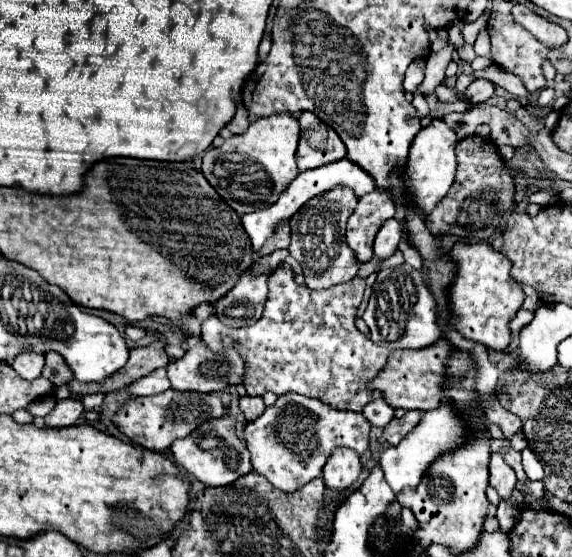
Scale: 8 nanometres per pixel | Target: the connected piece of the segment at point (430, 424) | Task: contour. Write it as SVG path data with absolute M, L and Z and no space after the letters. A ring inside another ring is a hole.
M449 403L439 407L439 409L425 411L421 421L417 423L417 427L411 429L411 433L397 447L387 447L379 455L379 465L381 465L381 471L385 473L385 481L389 483L389 487L395 493L399 493L403 487L417 487L417 483L421 481L425 469L441 453L463 445L467 441L467 433L469 433L469 429L467 429L465 421L459 417L459 413Z

